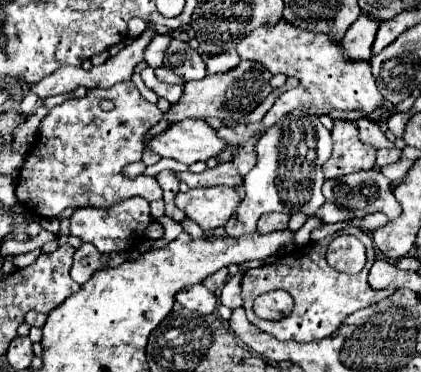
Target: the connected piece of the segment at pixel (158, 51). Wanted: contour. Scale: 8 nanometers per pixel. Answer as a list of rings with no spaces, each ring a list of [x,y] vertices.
[[[160,34],[160,36],[152,38],[150,46],[146,48],[146,56],[144,56],[144,60],[146,60],[148,66],[152,66],[152,68],[162,66],[164,52],[166,52],[166,48],[168,48],[168,42],[172,42],[172,36],[170,36],[170,34]]]

